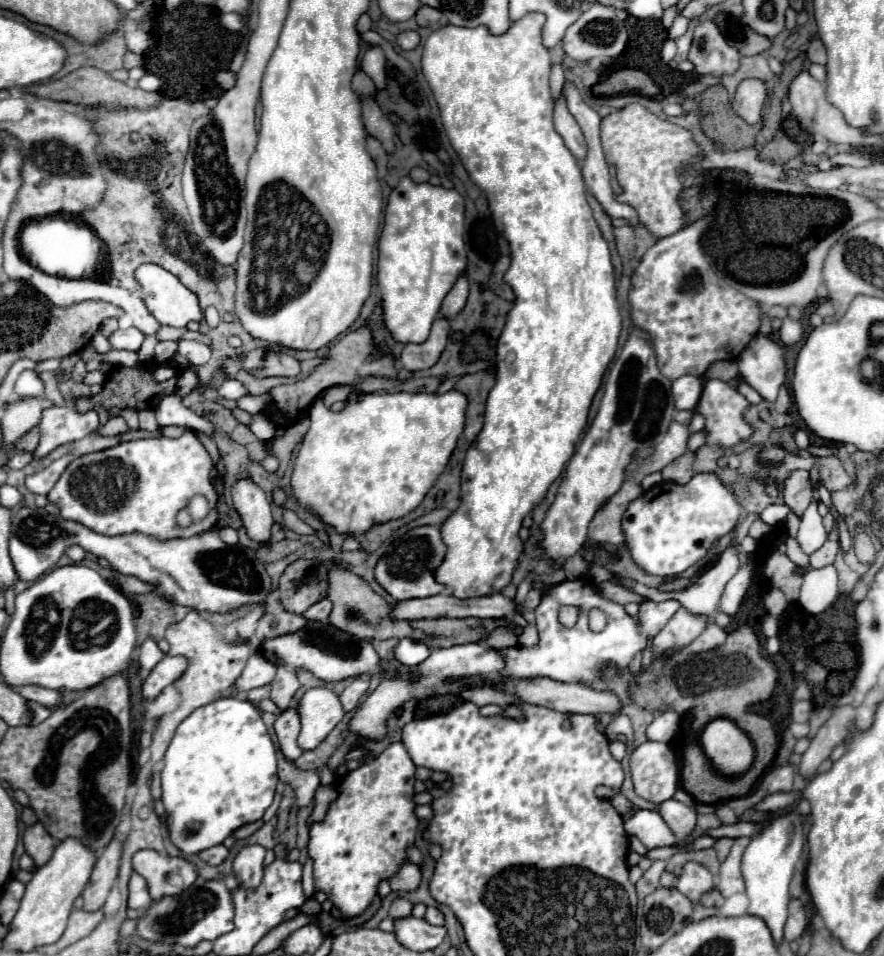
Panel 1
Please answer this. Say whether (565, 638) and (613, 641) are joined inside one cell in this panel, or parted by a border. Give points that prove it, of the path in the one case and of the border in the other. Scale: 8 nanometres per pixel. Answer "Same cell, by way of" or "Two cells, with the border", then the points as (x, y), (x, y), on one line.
Same cell, by way of (589, 645)

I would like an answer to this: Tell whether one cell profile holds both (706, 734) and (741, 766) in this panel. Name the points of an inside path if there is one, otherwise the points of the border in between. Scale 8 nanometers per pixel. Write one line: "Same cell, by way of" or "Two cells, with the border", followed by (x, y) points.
Same cell, by way of (732, 753)

